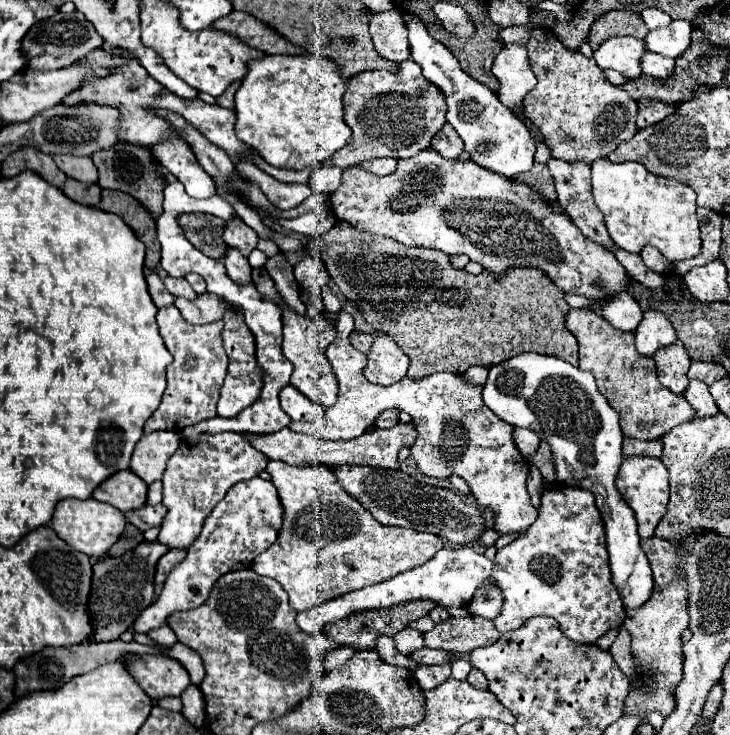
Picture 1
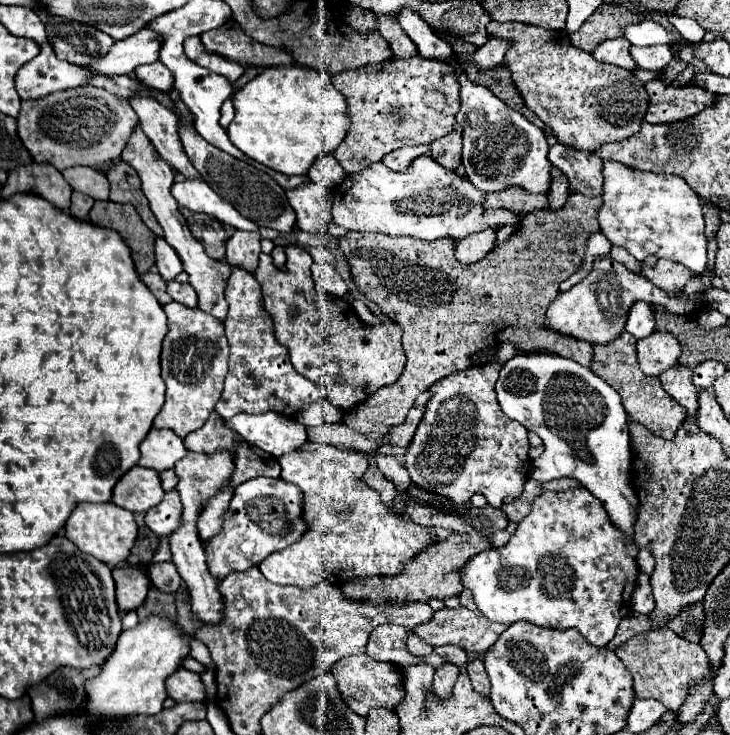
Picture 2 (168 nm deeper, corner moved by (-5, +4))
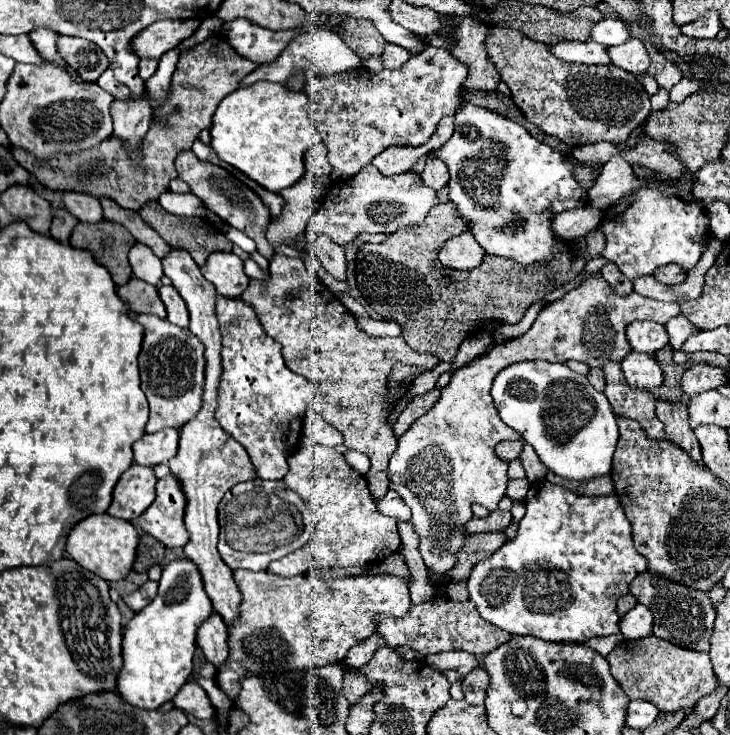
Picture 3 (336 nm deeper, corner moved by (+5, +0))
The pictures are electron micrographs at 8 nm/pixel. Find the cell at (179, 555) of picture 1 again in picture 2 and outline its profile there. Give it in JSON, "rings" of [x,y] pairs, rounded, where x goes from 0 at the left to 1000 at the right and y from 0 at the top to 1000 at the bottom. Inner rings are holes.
{"rings":[[[237,765],[207,767],[204,770],[204,789],[221,805],[234,805],[237,808],[245,800],[251,800],[251,789],[248,789],[248,784],[245,784]]]}

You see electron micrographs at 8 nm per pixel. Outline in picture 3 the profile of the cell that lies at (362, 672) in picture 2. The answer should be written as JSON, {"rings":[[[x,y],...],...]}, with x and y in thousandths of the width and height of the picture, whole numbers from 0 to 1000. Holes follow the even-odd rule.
{"rings":[[[470,903],[470,944],[478,952],[478,958],[489,958],[508,936],[508,928],[489,912]]]}

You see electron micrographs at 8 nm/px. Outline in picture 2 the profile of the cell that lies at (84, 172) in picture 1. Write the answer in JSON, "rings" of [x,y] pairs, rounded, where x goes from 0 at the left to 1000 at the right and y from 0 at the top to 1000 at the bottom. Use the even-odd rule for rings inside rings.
{"rings":[[[100,226],[86,231],[86,242],[103,261],[114,261],[127,272],[149,272],[149,248],[141,237],[122,226]]]}

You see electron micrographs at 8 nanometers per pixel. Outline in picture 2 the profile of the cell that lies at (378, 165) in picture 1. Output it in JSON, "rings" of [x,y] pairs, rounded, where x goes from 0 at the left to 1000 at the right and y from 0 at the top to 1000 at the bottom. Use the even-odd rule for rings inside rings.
{"rings":[[[558,199],[558,201],[544,201],[541,207],[533,207],[530,212],[525,212],[522,220],[525,220],[530,229],[536,229],[536,231],[549,234],[549,231],[558,231],[560,223],[563,223],[568,215],[574,215],[574,212],[585,210],[585,207],[588,207],[588,201],[582,201],[582,199]]]}

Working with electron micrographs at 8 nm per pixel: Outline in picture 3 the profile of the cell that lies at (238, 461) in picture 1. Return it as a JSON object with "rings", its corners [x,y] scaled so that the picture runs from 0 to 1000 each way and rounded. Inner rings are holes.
{"rings":[[[292,833],[270,857],[270,876],[281,887],[284,898],[295,906],[305,903],[311,895],[311,852],[305,841]]]}

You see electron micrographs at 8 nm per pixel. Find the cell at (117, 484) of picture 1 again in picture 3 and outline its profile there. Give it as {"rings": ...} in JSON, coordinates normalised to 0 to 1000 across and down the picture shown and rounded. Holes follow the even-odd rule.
{"rings":[[[190,631],[177,634],[166,653],[158,659],[155,683],[149,688],[149,699],[158,705],[185,707],[193,702],[212,680],[212,645],[210,637],[199,637]]]}

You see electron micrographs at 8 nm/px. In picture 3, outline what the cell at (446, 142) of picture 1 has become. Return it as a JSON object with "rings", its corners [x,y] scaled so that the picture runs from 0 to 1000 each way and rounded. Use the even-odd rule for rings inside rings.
{"rings":[[[590,207],[590,210],[585,212],[585,218],[582,218],[582,231],[579,231],[579,237],[577,237],[577,245],[579,245],[585,253],[590,253],[590,256],[604,259],[604,256],[612,250],[612,245],[615,245],[612,223],[607,223],[607,218],[601,218],[601,215]]]}

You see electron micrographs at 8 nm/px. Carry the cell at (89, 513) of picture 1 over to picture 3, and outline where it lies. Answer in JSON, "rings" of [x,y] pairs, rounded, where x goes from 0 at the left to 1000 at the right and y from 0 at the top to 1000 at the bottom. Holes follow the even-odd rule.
{"rings":[[[125,699],[114,707],[108,707],[95,729],[92,729],[92,754],[105,762],[114,773],[130,778],[141,789],[166,789],[179,776],[185,762],[185,746],[188,746],[188,721],[179,710],[155,705],[149,699]]]}

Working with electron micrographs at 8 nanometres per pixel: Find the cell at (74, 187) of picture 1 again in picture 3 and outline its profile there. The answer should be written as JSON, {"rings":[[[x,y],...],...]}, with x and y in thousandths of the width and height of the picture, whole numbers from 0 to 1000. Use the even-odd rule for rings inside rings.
{"rings":[[[89,280],[86,283],[78,283],[75,286],[75,297],[73,297],[73,307],[70,307],[70,316],[67,318],[75,327],[81,327],[81,329],[92,329],[103,305],[105,305],[105,297]]]}

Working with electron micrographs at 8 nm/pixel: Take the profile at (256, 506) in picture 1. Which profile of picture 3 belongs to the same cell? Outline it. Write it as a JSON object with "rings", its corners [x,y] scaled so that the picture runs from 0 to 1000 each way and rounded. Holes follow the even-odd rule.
{"rings":[[[344,653],[319,661],[300,686],[300,740],[303,762],[316,773],[363,776],[368,765],[393,756],[396,751],[421,740],[432,724],[432,710],[418,707],[423,691],[388,653]]]}

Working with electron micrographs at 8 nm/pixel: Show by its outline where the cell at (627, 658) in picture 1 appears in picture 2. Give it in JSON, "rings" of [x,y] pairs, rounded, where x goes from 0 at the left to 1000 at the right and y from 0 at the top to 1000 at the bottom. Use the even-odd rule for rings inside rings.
{"rings":[[[914,854],[889,857],[867,865],[864,871],[853,873],[842,884],[842,890],[867,917],[867,939],[873,950],[897,950],[914,966],[930,966],[938,958],[947,931],[977,922],[977,906],[968,898],[960,876],[947,876]]]}

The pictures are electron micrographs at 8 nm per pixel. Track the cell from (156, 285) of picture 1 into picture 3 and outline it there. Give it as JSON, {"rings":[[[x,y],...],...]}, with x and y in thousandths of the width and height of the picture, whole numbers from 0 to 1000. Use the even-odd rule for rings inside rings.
{"rings":[[[185,376],[171,389],[166,389],[160,397],[177,414],[177,419],[188,427],[204,424],[204,427],[212,427],[218,433],[229,430],[226,416],[221,411],[218,400],[215,400],[215,392],[190,381],[190,378],[185,378]]]}

